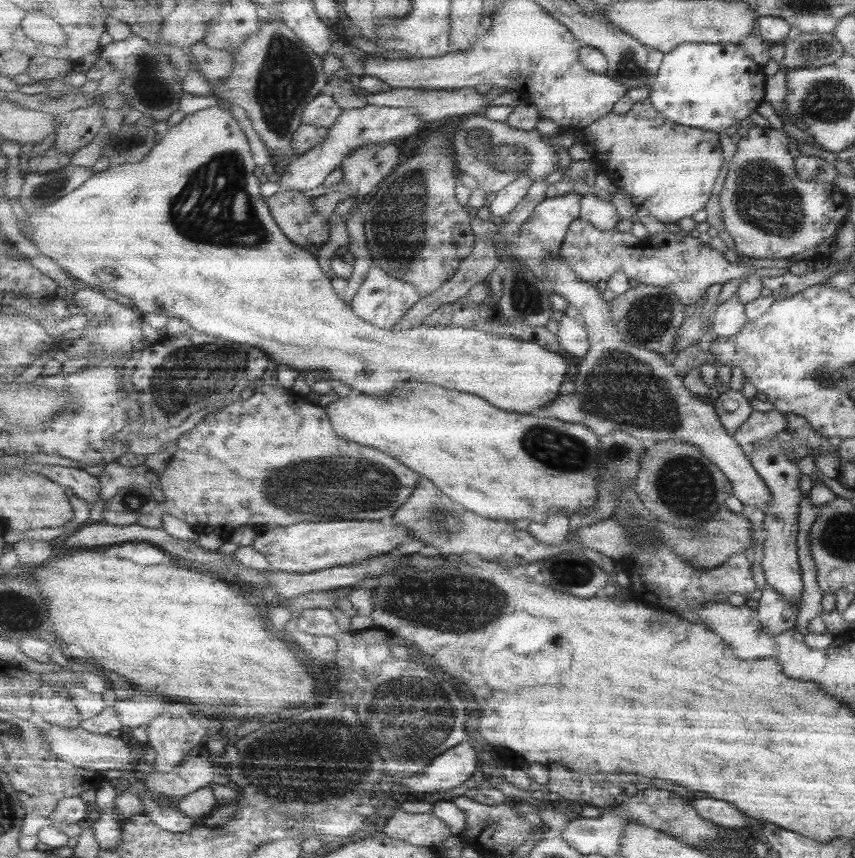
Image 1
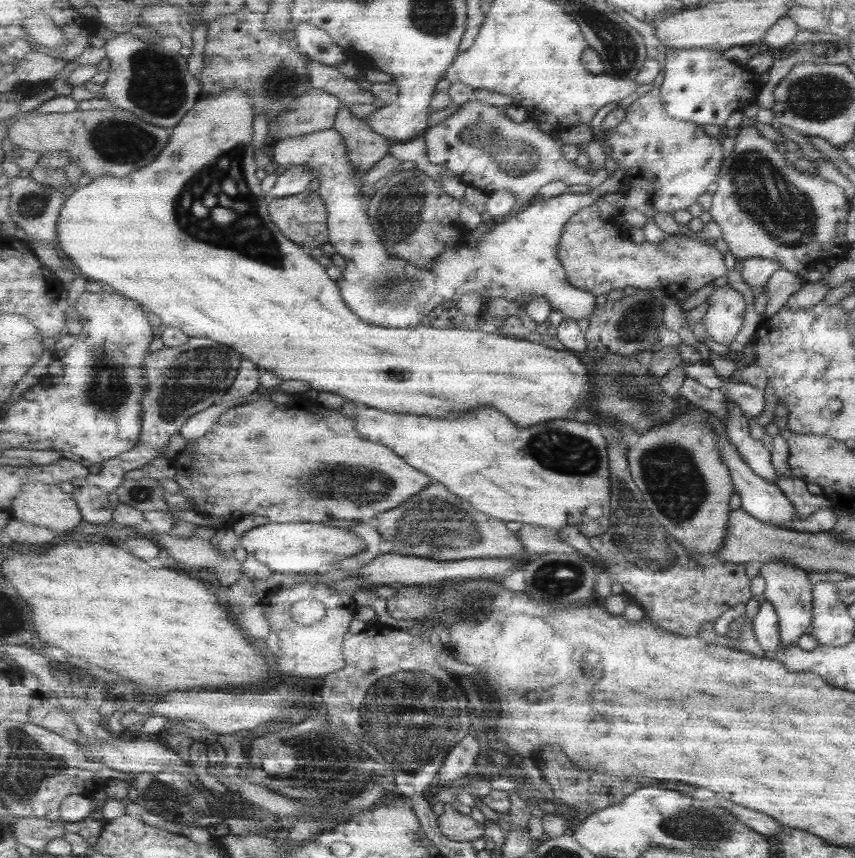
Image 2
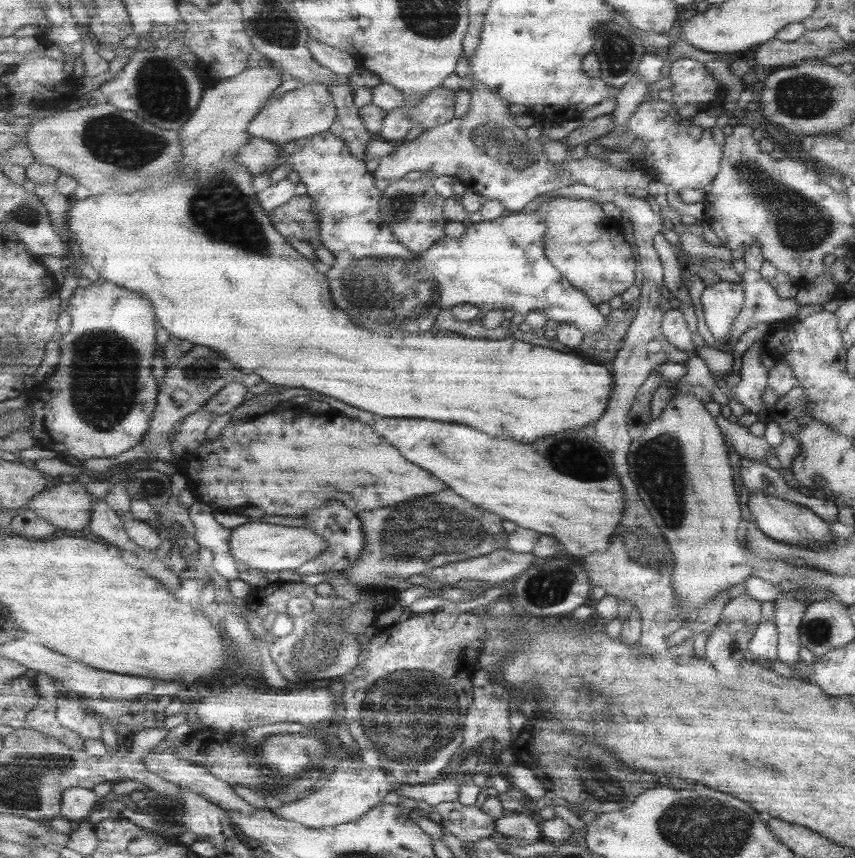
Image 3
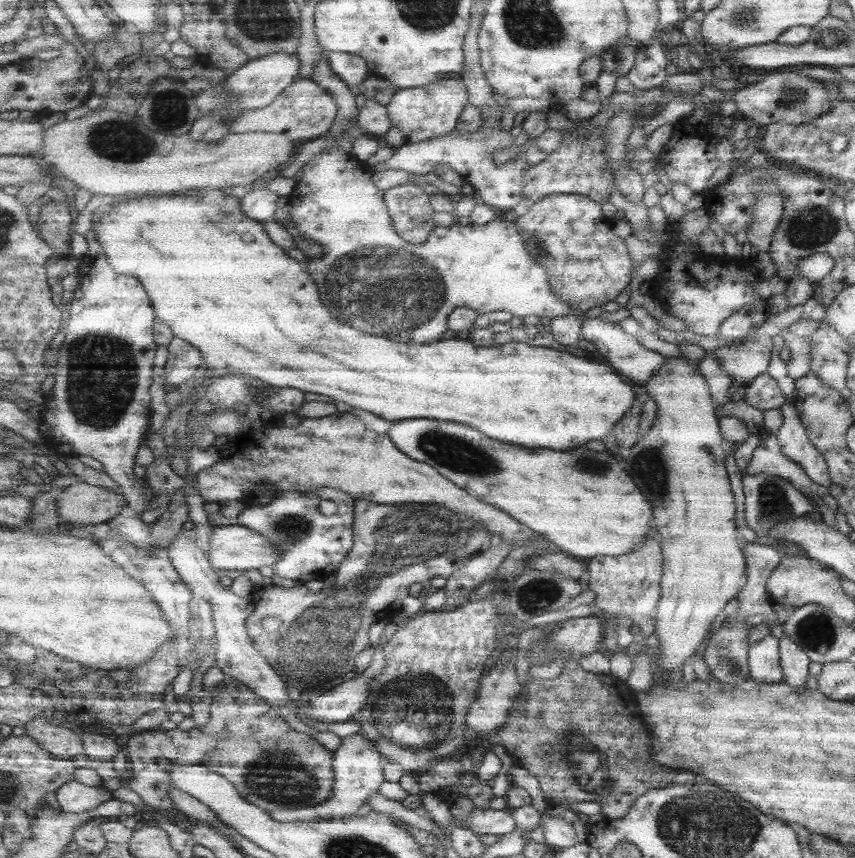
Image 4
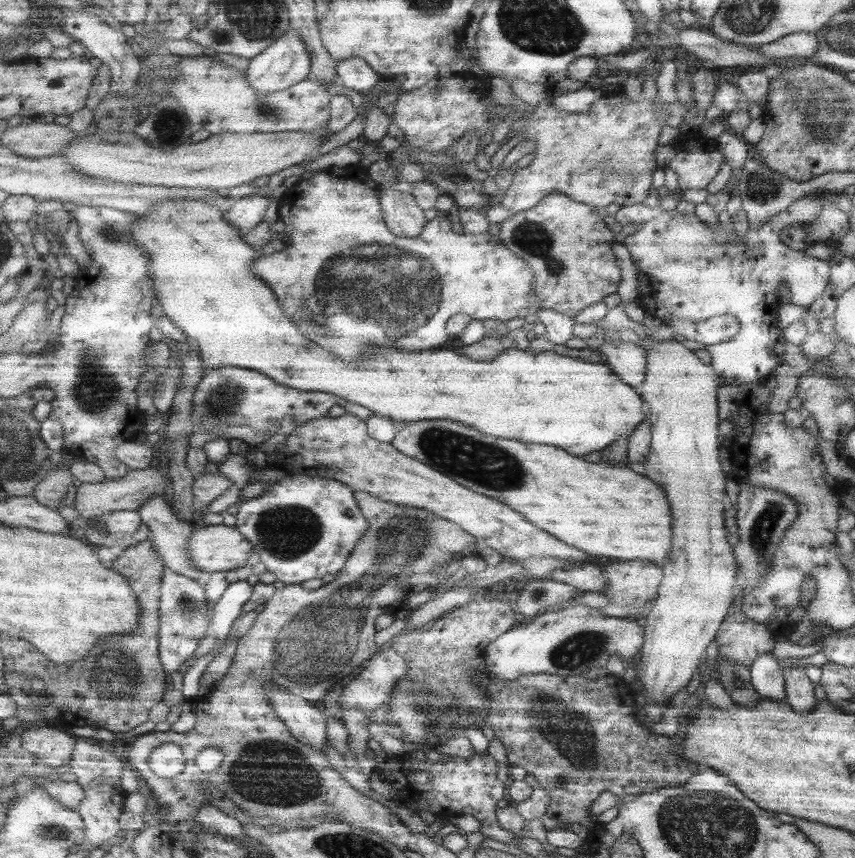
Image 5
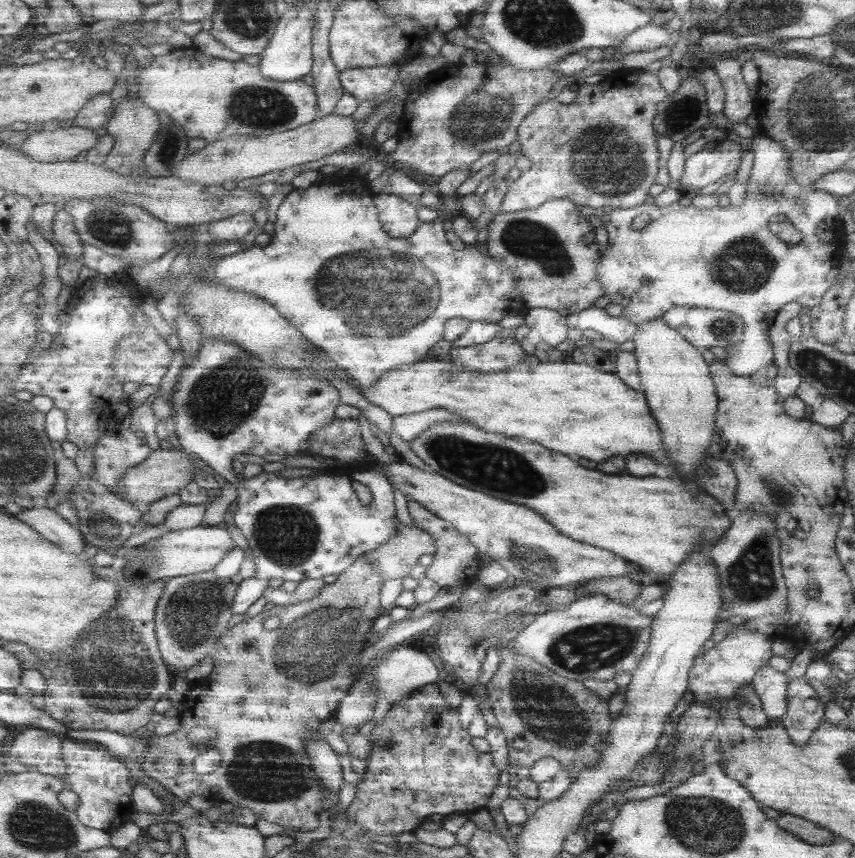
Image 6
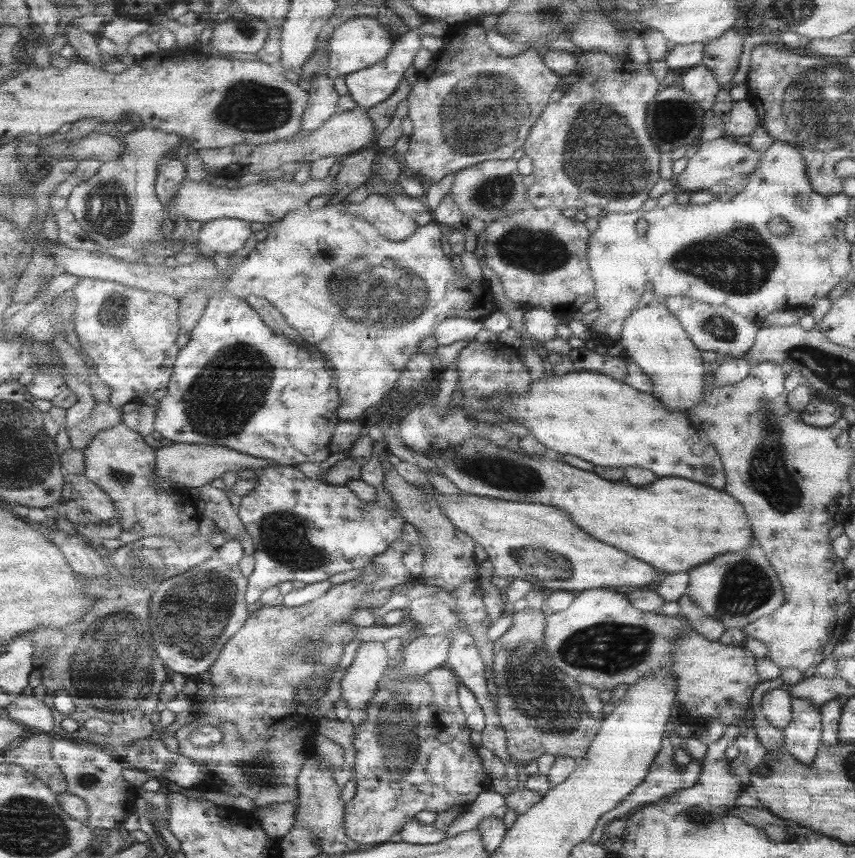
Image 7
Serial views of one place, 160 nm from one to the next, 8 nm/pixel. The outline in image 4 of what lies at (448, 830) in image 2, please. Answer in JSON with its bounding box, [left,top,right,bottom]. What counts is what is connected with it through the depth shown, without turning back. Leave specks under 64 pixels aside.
[462,807,518,837]

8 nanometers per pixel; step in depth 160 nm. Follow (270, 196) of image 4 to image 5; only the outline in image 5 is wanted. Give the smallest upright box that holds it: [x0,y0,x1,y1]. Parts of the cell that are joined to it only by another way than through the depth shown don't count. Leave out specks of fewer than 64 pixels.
[225,195,271,233]

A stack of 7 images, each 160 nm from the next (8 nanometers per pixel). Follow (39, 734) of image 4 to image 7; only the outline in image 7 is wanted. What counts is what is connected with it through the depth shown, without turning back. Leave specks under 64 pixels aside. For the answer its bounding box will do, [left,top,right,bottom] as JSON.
[3,734,68,794]

